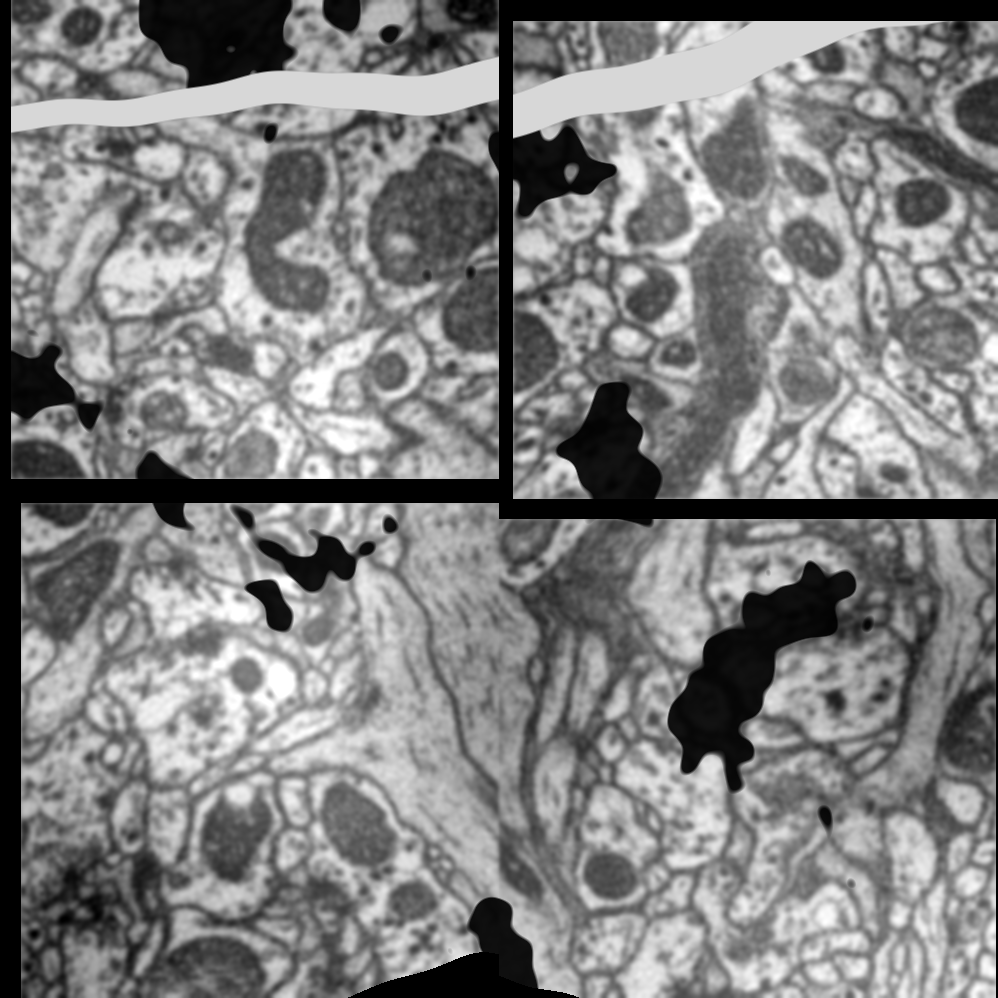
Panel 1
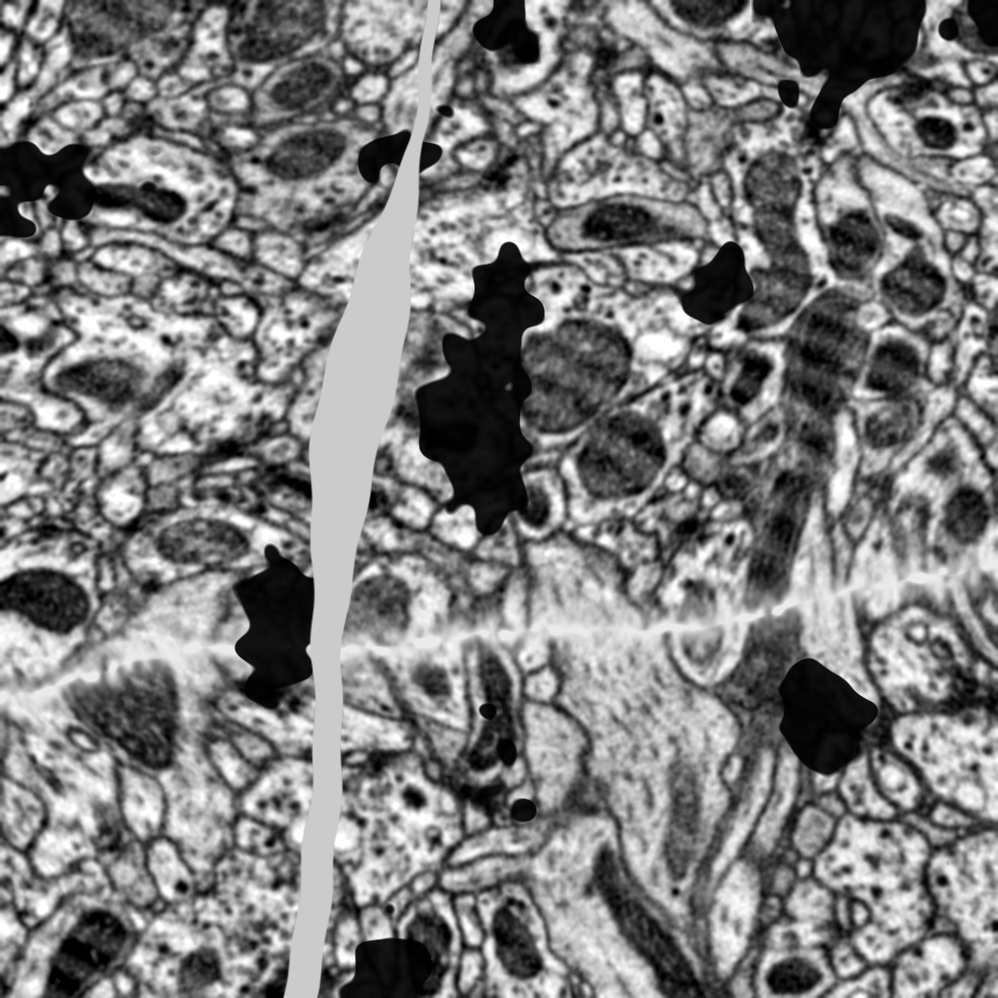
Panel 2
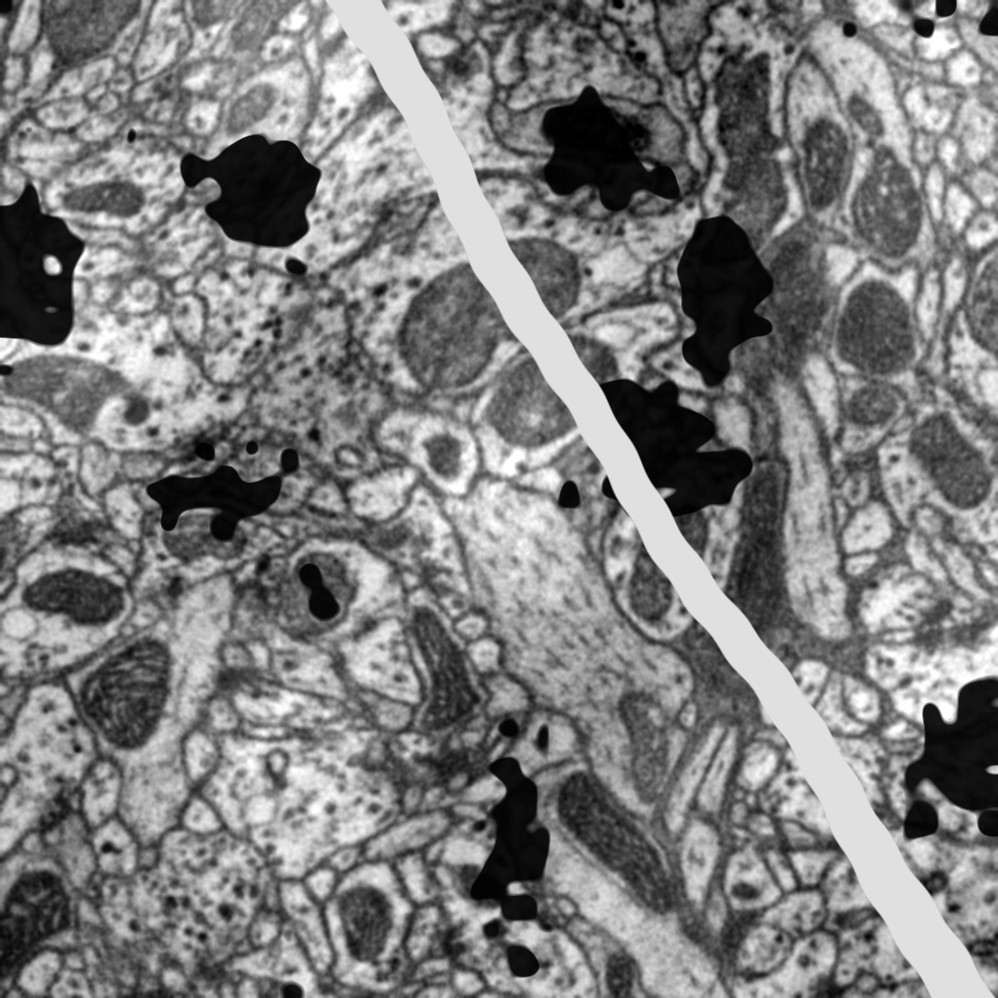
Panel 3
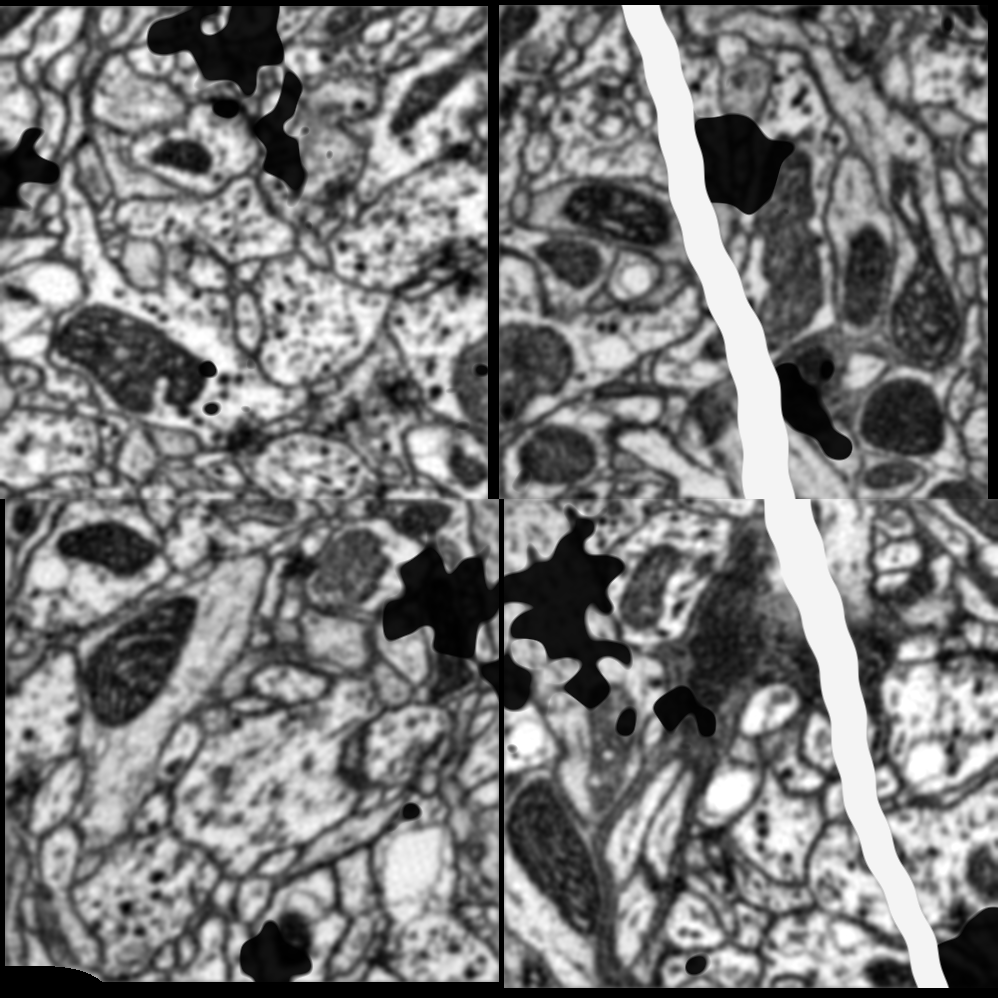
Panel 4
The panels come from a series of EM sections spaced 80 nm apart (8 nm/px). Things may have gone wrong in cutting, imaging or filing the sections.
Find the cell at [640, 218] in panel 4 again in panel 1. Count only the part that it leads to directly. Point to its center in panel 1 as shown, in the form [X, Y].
[486, 2]

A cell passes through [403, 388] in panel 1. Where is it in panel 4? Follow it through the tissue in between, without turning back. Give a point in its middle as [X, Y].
[451, 455]

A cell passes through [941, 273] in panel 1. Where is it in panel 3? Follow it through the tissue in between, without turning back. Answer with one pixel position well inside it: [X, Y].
[985, 228]

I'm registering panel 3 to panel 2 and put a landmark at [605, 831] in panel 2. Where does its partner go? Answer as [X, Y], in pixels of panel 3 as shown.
[572, 769]

